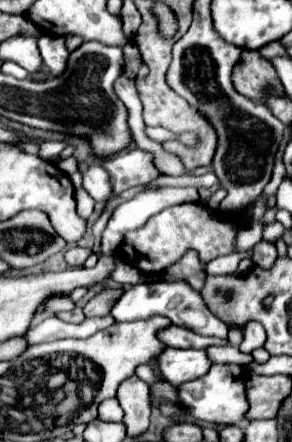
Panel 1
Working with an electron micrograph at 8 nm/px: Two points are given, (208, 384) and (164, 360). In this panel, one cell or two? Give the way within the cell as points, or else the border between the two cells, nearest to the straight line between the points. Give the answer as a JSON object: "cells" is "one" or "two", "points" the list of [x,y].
{"cells":"two","points":[[178,386],[206,375],[206,372],[209,372],[209,369],[212,367],[212,363]]}

